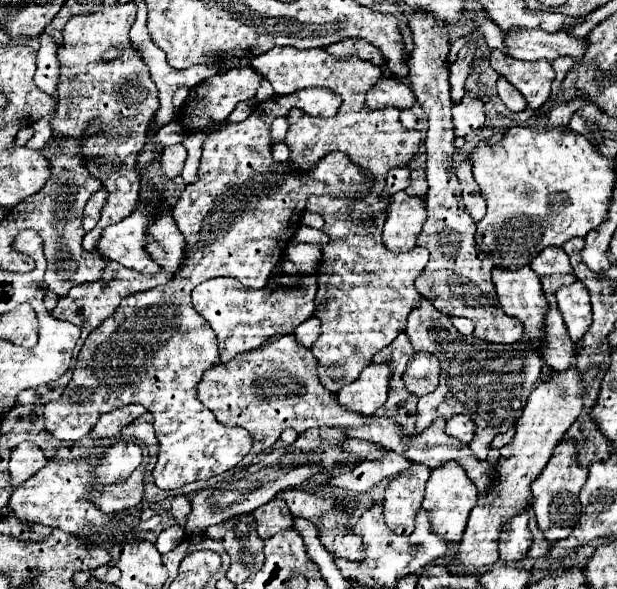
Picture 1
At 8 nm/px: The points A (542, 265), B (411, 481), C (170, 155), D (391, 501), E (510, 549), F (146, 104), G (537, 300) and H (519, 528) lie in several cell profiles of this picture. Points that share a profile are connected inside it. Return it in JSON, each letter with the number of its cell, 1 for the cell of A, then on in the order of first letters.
{"A":1,"B":2,"C":3,"D":2,"E":4,"F":5,"G":6,"H":4}

